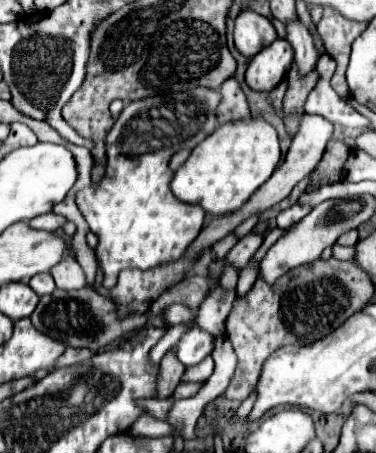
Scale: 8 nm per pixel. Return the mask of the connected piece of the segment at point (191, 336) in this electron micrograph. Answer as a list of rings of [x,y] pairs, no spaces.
[[[192,326],[192,330],[188,330],[188,334],[184,334],[178,342],[178,360],[184,366],[194,366],[212,352],[212,346],[212,336]]]

